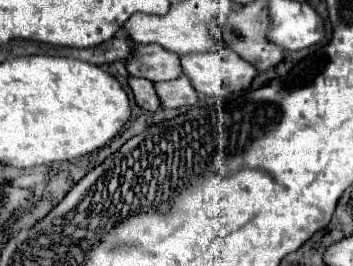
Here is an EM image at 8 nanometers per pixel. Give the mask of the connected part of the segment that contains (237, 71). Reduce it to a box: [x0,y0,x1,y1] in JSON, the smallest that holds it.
[180,47,256,97]

